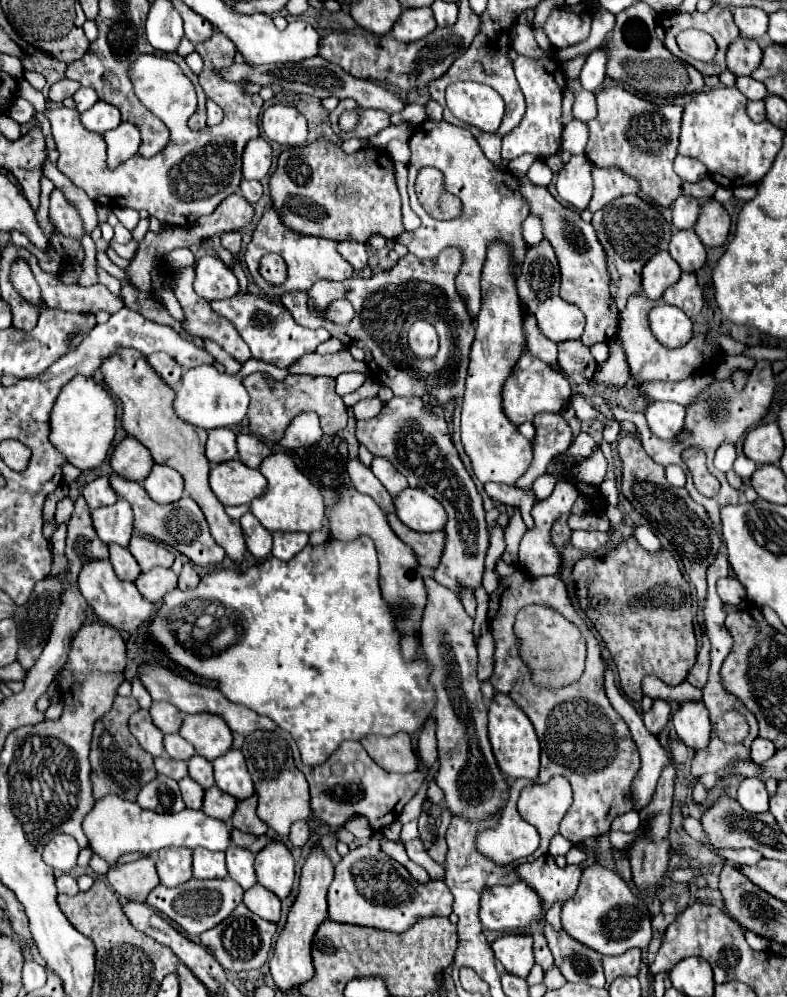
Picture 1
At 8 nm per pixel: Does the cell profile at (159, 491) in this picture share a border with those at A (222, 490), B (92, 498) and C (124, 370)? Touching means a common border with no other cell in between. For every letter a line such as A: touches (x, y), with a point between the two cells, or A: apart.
A: apart
B: apart
C: touches (176, 471)

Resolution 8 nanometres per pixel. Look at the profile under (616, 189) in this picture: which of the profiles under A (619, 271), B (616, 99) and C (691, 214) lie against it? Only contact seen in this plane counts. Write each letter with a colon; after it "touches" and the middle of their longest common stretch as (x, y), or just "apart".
A: touches (615, 199)
B: touches (621, 171)
C: apart

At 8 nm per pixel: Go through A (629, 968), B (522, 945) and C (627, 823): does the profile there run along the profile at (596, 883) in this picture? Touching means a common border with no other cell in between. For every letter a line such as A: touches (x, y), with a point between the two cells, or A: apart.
A: touches (623, 953)
B: apart
C: apart

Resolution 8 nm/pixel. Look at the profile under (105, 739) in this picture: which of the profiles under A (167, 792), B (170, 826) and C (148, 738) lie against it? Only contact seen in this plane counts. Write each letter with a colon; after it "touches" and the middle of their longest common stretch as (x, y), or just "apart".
A: touches (144, 785)
B: touches (116, 795)
C: touches (135, 737)

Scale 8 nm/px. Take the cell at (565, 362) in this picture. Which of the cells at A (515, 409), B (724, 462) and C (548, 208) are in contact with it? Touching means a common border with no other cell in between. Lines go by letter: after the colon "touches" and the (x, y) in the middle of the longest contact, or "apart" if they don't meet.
A: touches (564, 374)
B: apart
C: touches (584, 343)

